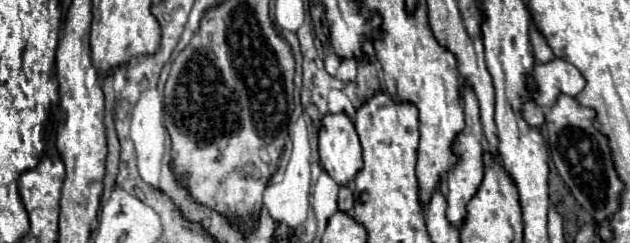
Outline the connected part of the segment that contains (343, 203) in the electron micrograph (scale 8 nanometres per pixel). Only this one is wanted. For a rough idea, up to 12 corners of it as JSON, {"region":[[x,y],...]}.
{"region":[[342,186],[338,194],[338,208],[350,212],[354,196],[350,186]]}

